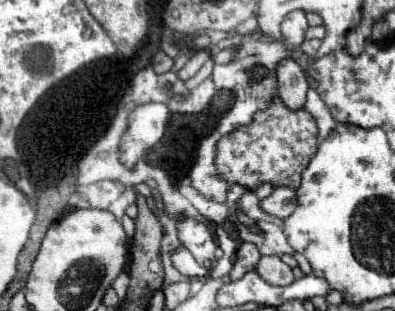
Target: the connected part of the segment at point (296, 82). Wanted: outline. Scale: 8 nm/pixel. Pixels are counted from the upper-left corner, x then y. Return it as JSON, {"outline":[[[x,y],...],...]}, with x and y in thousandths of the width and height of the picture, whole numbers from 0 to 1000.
{"outline":[[[722,183],[722,203],[701,215],[701,280],[706,280],[706,312],[732,350],[767,344],[782,273],[767,222],[737,183]]]}

